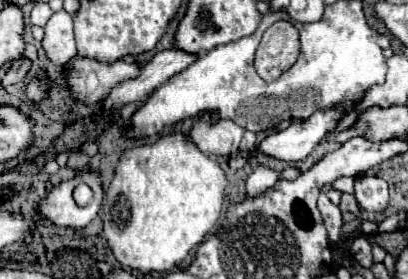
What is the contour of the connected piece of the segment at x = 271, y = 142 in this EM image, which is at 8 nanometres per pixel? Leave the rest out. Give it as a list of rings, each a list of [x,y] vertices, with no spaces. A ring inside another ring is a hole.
[[[343,108],[319,110],[307,120],[291,122],[291,126],[283,132],[269,134],[257,146],[257,150],[283,162],[305,160],[307,154],[331,132],[331,128],[341,118],[343,118]]]

